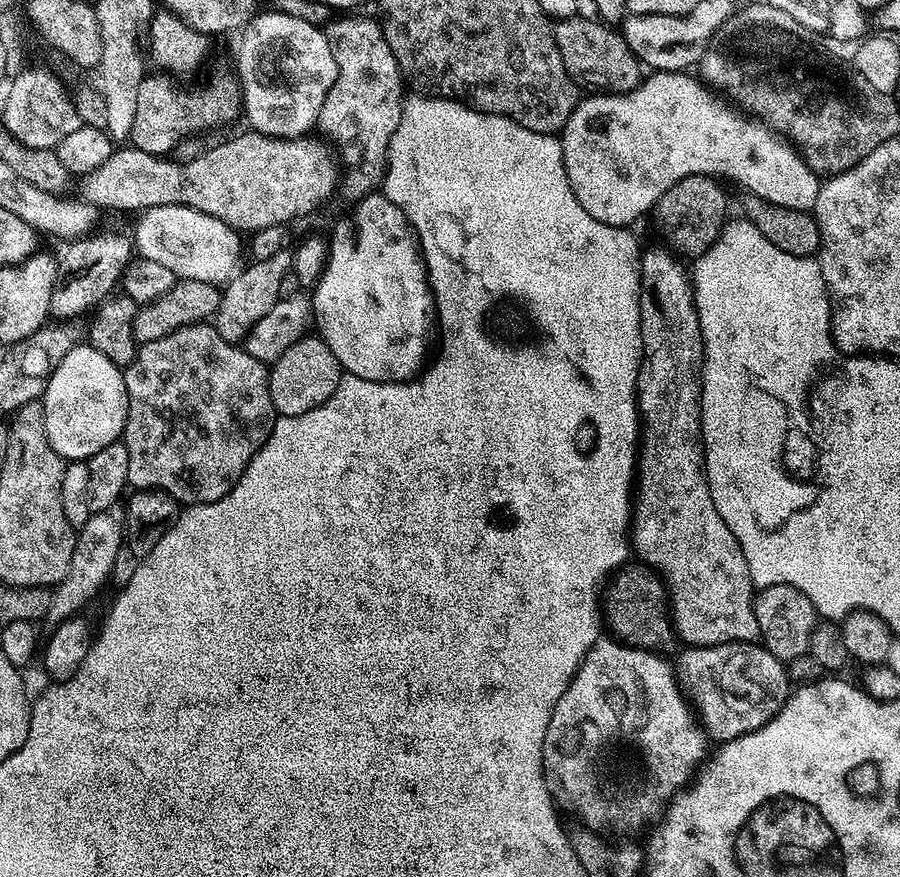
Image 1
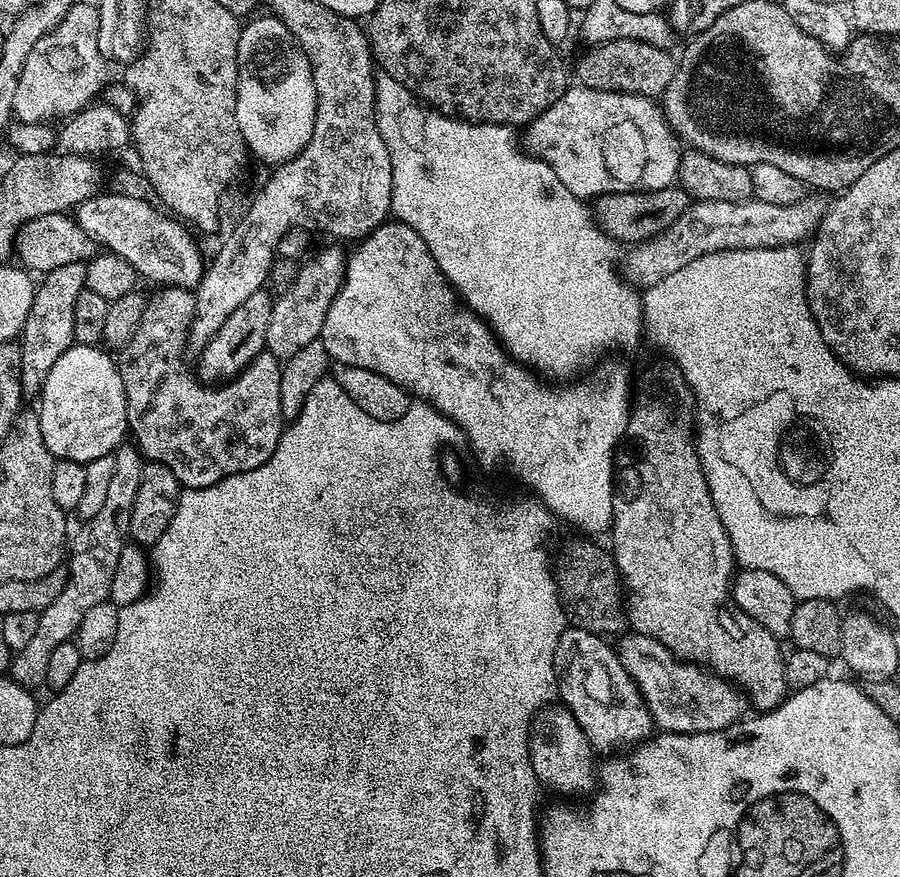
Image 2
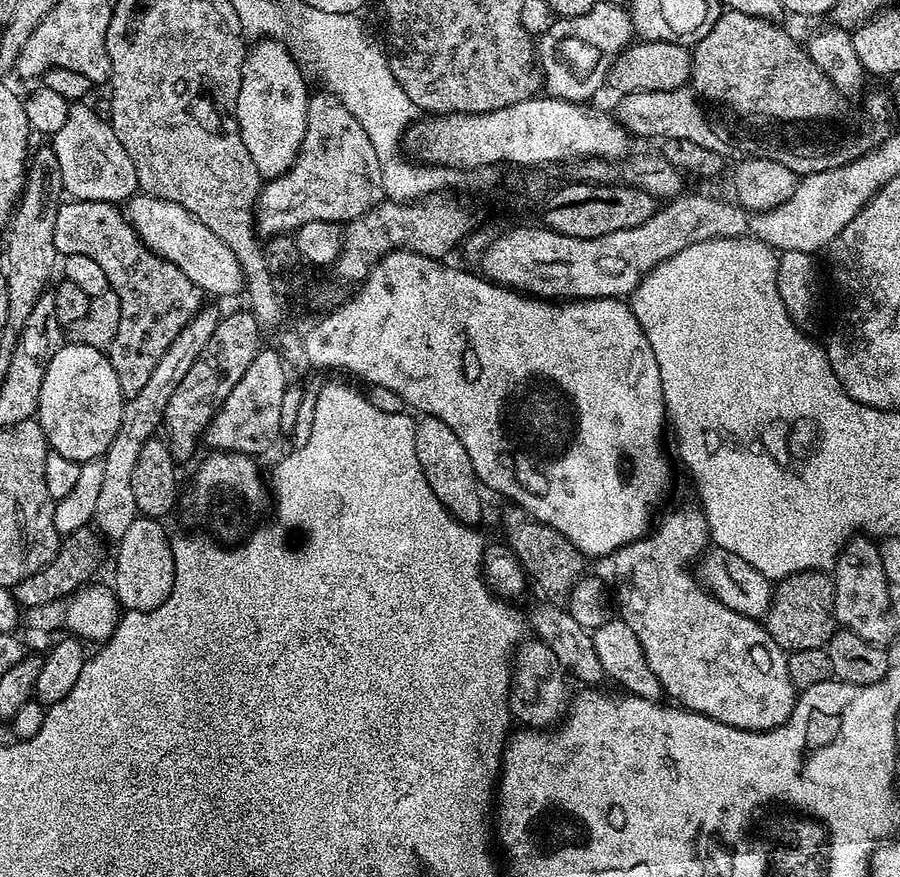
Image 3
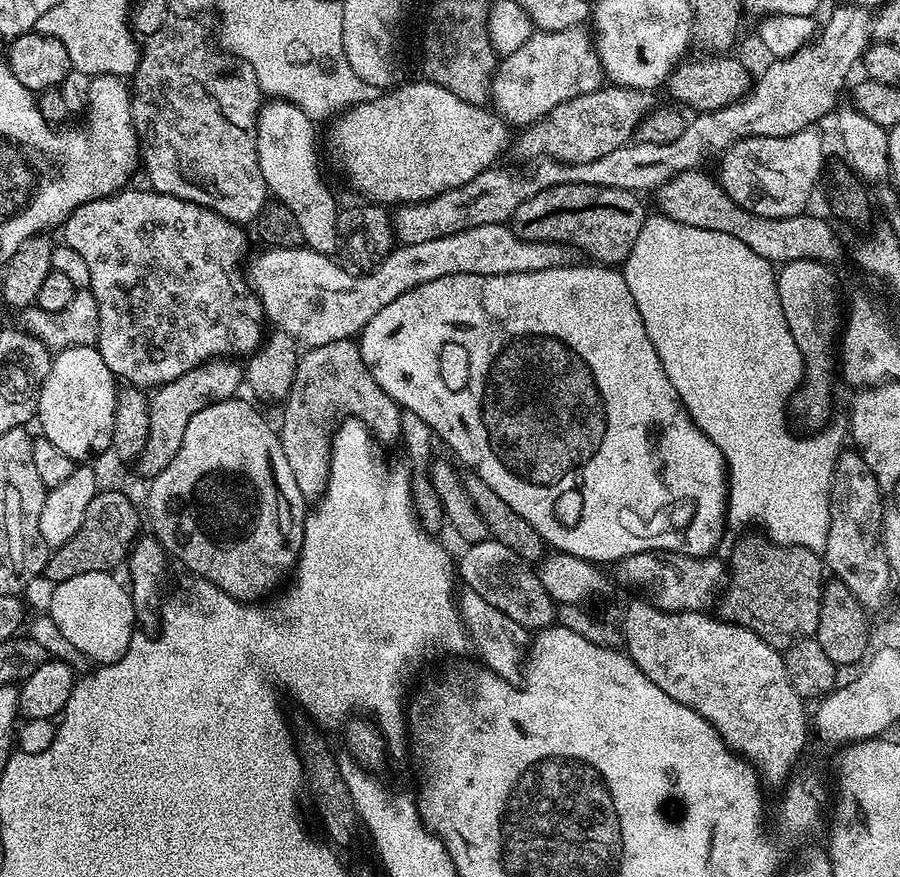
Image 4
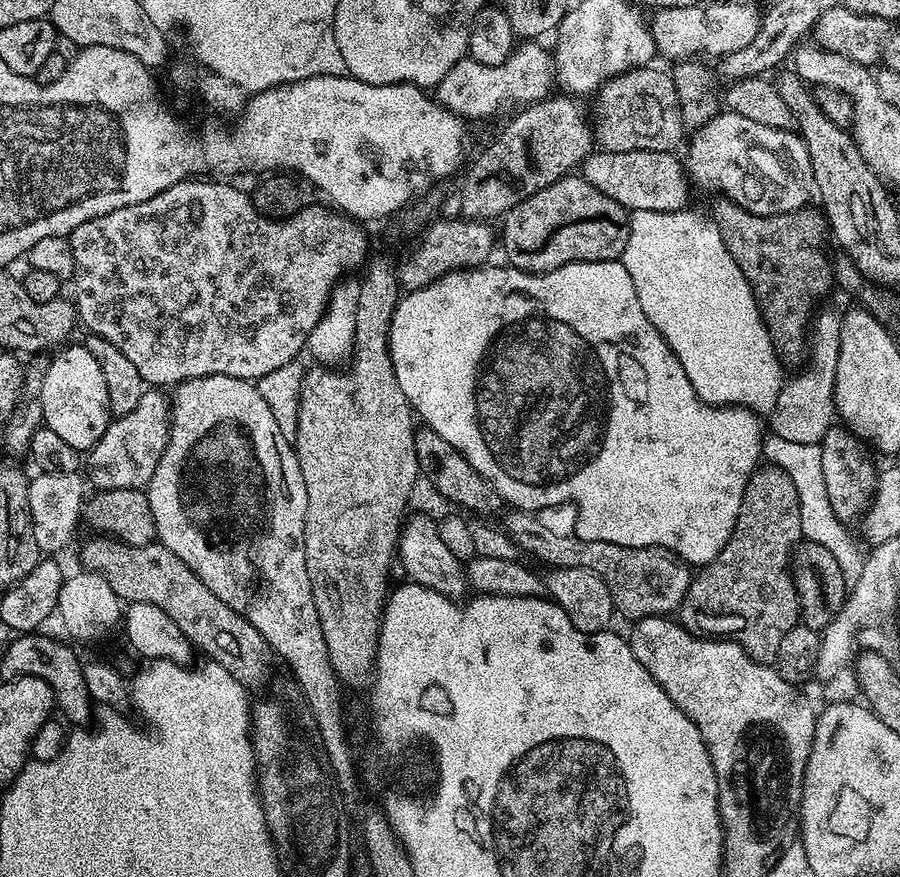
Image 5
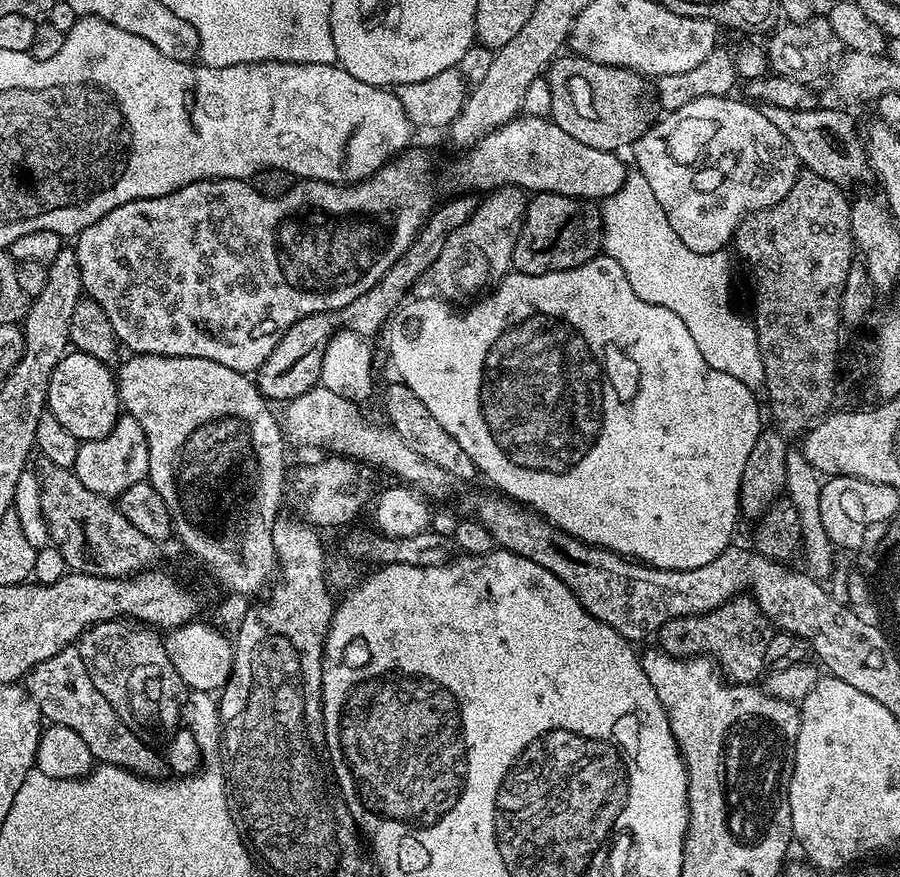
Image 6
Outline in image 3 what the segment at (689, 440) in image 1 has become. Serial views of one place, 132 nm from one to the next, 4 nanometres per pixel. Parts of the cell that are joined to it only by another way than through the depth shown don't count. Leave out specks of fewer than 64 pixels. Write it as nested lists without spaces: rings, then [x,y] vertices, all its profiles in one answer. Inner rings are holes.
[[[693,506],[693,508],[672,508],[661,518],[660,525],[658,524],[659,520],[651,531],[641,536],[639,540],[623,544],[610,557],[610,563],[612,563],[612,586],[610,582],[610,588],[611,591],[612,588],[616,591],[616,604],[620,607],[619,619],[624,620],[626,626],[630,626],[630,630],[634,630],[634,638],[638,638],[638,642],[642,646],[642,654],[646,654],[646,662],[650,666],[650,670],[654,672],[654,678],[658,678],[661,689],[667,695],[669,692],[676,699],[673,701],[677,705],[687,708],[689,712],[701,712],[703,716],[721,720],[724,724],[741,728],[747,732],[769,732],[770,729],[777,728],[779,724],[785,724],[796,705],[798,690],[790,682],[788,657],[784,649],[778,646],[778,642],[774,642],[774,638],[770,638],[767,627],[763,623],[728,609],[722,602],[716,600],[707,589],[701,587],[693,569],[691,567],[688,569],[688,560],[693,559],[692,561],[695,561],[710,544],[708,523],[703,511],[696,506]]]

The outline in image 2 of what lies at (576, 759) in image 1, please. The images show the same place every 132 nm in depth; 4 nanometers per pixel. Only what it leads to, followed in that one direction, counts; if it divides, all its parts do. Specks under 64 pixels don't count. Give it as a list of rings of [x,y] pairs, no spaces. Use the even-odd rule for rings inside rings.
[[[565,627],[556,647],[556,670],[562,674],[558,680],[558,694],[563,703],[574,714],[578,726],[586,734],[593,749],[612,748],[615,744],[635,746],[643,744],[653,735],[654,725],[650,710],[644,705],[644,695],[638,690],[634,678],[626,674],[615,647],[605,637],[587,632],[585,628]]]

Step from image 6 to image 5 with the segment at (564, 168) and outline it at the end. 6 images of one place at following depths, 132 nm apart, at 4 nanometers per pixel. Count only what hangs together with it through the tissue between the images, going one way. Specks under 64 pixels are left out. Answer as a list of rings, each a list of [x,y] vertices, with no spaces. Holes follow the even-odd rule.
[[[634,150],[632,153],[593,151],[582,165],[582,175],[590,186],[602,190],[608,198],[614,198],[629,213],[638,210],[659,212],[683,212],[689,207],[688,188],[690,180],[683,163],[675,160],[672,152],[651,152]]]

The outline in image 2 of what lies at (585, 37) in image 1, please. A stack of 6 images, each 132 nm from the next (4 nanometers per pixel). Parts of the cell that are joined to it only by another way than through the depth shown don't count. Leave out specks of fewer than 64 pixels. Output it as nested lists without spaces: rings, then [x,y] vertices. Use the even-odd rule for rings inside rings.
[[[635,38],[608,40],[605,44],[594,44],[585,49],[576,60],[576,68],[574,64],[574,76],[586,88],[660,98],[663,97],[666,86],[670,86],[670,78],[674,78],[676,73],[678,60],[675,55],[671,56],[673,53],[669,49],[650,46]]]

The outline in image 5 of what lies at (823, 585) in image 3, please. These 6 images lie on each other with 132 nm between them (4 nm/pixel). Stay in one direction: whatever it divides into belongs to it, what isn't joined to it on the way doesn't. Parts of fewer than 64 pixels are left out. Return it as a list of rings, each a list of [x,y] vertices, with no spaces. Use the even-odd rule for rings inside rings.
[[[757,467],[748,480],[747,490],[742,494],[742,506],[726,546],[722,546],[719,554],[692,577],[678,609],[679,624],[687,632],[699,633],[705,638],[733,640],[742,646],[742,650],[746,650],[750,658],[754,658],[754,662],[775,665],[782,637],[801,619],[800,599],[792,581],[790,561],[803,534],[798,490],[794,482],[790,482],[781,468]]]

